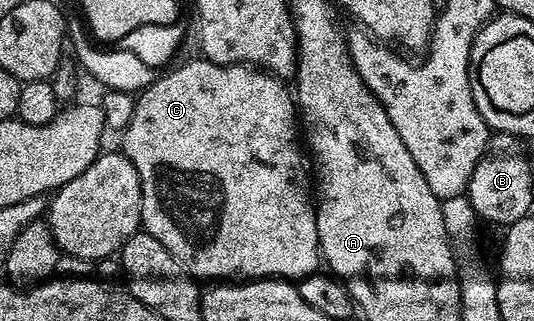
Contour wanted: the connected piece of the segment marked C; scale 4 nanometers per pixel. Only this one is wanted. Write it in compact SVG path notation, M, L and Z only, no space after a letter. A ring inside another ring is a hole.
M196 57L193 63L182 64L181 67L174 68L169 75L161 74L150 86L139 92L134 117L130 117L130 125L122 133L122 139L124 139L122 153L127 159L132 160L134 169L138 169L142 189L140 221L143 230L147 231L150 237L158 237L158 241L166 245L166 249L175 257L178 265L182 265L182 269L197 281L205 281L204 279L212 279L208 281L251 281L253 279L299 281L306 275L317 274L319 267L316 266L321 266L314 179L310 174L301 140L298 138L298 107L294 102L293 92L289 88L287 91L284 83L283 78L251 65L232 63L227 67L211 63L203 57Z

